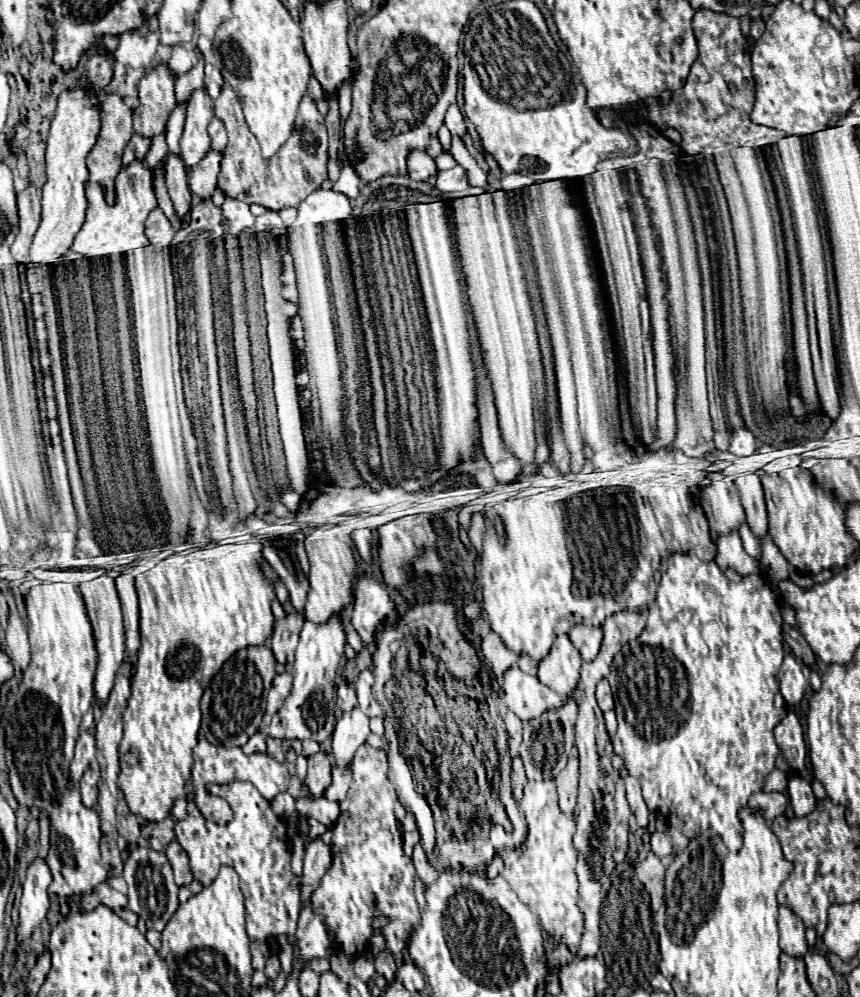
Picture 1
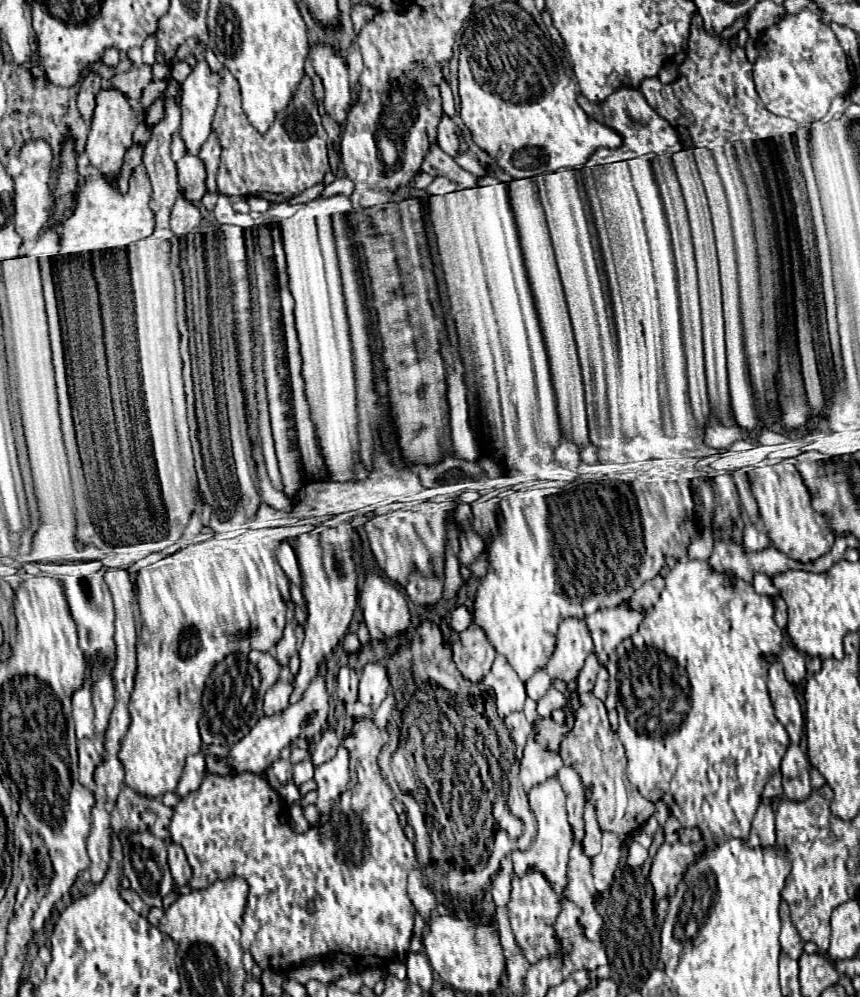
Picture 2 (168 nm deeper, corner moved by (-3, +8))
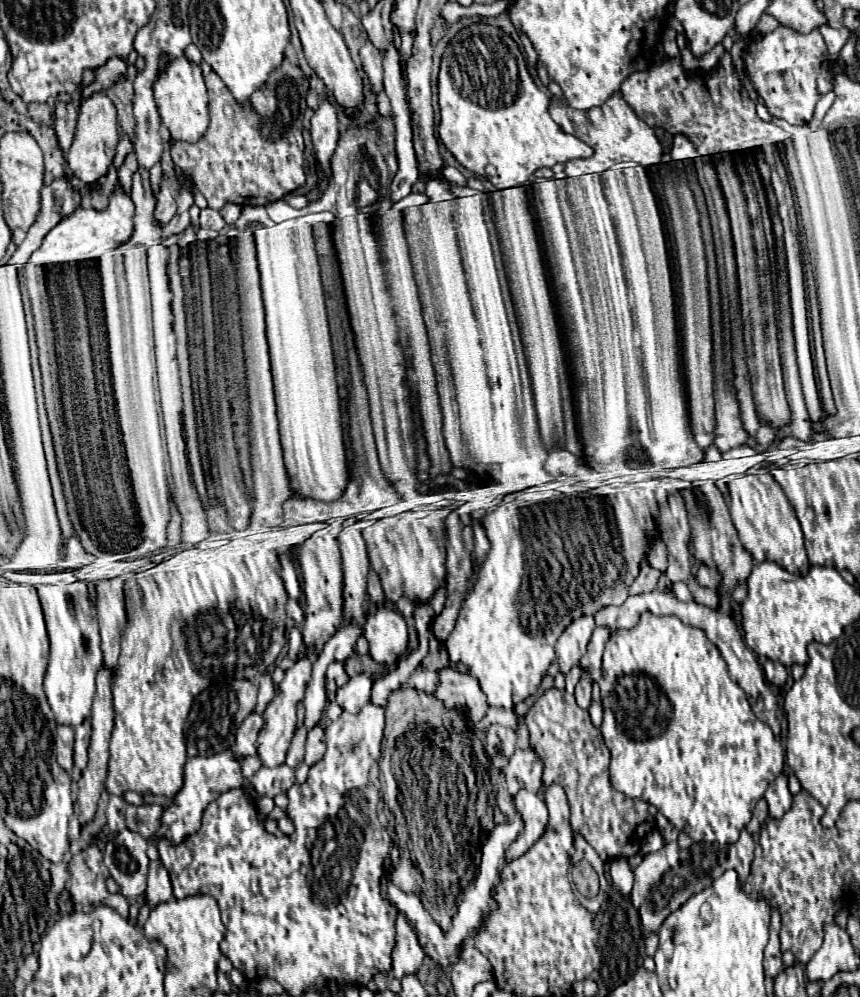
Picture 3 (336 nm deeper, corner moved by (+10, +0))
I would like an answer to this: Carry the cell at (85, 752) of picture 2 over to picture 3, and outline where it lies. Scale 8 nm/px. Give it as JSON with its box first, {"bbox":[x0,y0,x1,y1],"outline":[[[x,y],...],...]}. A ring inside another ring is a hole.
{"bbox":[56,726,74,772],"outline":[[[58,726],[56,730],[56,752],[58,752],[58,764],[70,772],[72,768],[72,752],[74,752],[74,728],[70,726]]]}

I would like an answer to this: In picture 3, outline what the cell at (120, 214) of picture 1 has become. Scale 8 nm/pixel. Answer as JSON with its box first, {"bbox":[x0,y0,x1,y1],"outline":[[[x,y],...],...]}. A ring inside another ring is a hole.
{"bbox":[30,188,134,266],"outline":[[[116,188],[106,210],[98,212],[92,208],[76,208],[70,216],[66,216],[66,220],[62,220],[62,224],[54,226],[44,236],[40,250],[36,250],[30,256],[30,262],[46,266],[46,264],[66,264],[66,262],[84,262],[100,258],[104,252],[114,250],[126,240],[130,240],[134,230],[132,216],[134,216],[134,202],[130,200],[128,194],[124,194],[122,188]]]}

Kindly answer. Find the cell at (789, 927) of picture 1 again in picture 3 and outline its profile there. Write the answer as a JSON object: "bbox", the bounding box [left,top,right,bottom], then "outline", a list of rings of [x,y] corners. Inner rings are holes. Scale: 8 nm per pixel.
{"bbox":[764,908,782,980],"outline":[[[772,908],[772,922],[770,922],[770,942],[764,950],[764,974],[768,980],[776,978],[776,974],[782,970],[782,952],[780,952],[780,914],[776,908]]]}

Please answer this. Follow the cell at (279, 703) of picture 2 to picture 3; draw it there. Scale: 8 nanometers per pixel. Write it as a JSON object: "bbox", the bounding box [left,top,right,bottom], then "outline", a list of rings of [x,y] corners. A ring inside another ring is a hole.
{"bbox":[232,712,262,758],"outline":[[[252,712],[236,732],[236,742],[232,744],[234,756],[246,758],[246,756],[256,754],[256,740],[258,740],[260,728],[262,728],[262,716]]]}

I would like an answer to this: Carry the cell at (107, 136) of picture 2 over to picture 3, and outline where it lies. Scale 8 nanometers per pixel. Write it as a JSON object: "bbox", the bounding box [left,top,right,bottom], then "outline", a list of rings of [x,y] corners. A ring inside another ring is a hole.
{"bbox":[66,92,118,184],"outline":[[[94,92],[90,98],[86,98],[78,112],[78,124],[74,142],[68,150],[66,162],[68,168],[86,184],[94,184],[98,178],[102,178],[108,172],[108,166],[112,164],[112,158],[116,154],[118,146],[118,122],[116,122],[116,108],[110,102],[110,98],[104,92]]]}

